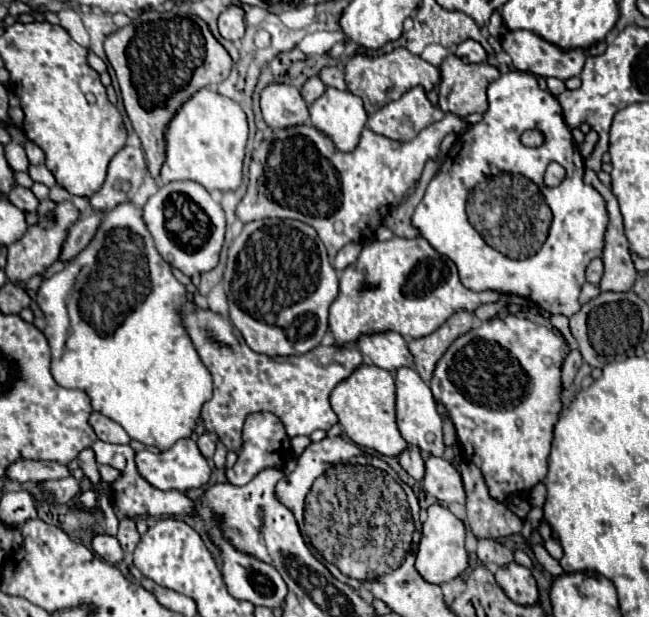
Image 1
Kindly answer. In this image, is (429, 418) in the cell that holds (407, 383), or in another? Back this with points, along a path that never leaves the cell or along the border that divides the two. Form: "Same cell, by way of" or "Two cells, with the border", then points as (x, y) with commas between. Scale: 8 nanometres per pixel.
Same cell, by way of (426, 399)

